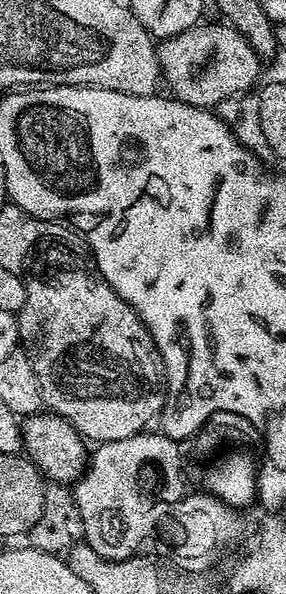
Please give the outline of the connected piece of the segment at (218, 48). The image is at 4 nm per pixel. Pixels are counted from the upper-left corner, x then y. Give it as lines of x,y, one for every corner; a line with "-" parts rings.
194,25
186,32
178,32
178,36
170,36
159,43
160,72
163,85
172,89
169,91
178,101
191,106
216,108
228,98
247,95
251,91
248,89
261,81
262,60
233,26
204,25

